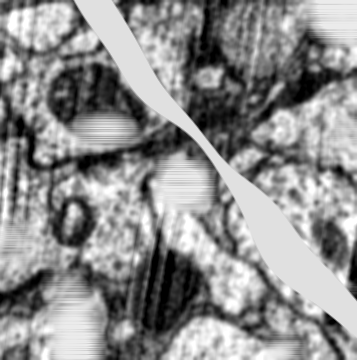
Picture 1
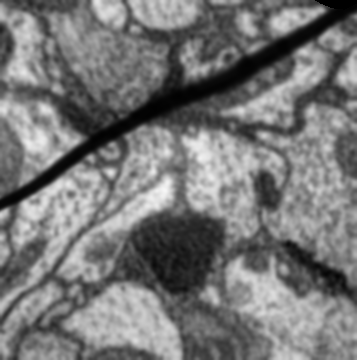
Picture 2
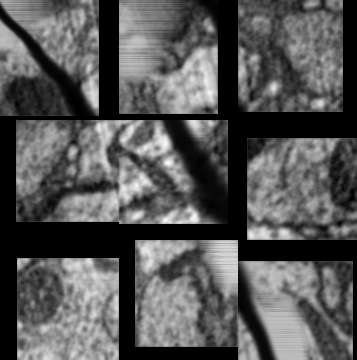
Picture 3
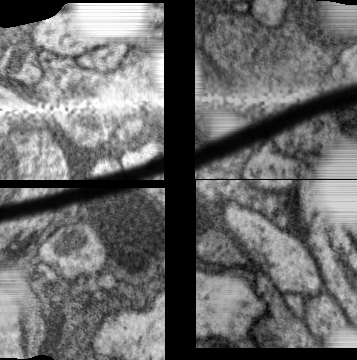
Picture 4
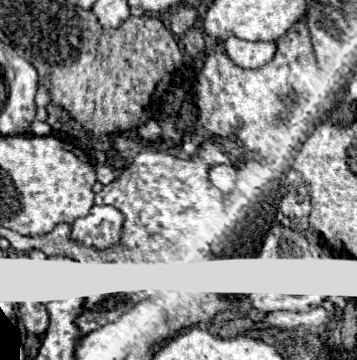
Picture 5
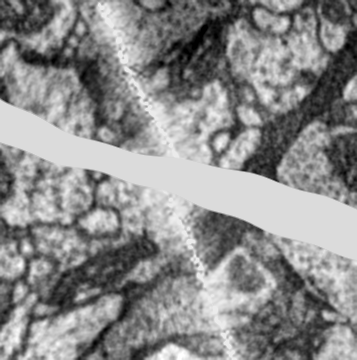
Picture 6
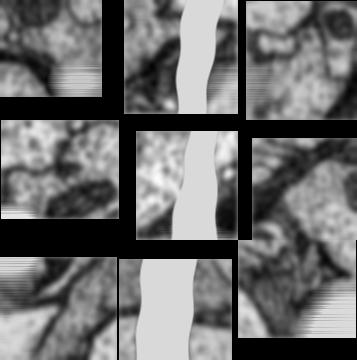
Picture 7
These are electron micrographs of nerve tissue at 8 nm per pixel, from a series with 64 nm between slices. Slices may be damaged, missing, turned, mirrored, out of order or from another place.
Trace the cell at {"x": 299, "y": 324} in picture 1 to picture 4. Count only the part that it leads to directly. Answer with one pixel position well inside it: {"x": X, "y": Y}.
{"x": 325, "y": 319}

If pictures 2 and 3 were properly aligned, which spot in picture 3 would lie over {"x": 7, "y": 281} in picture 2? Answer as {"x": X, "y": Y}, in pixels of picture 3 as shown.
{"x": 320, "y": 332}

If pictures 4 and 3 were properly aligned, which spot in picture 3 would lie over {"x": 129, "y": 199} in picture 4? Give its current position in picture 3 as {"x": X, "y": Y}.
{"x": 45, "y": 86}

